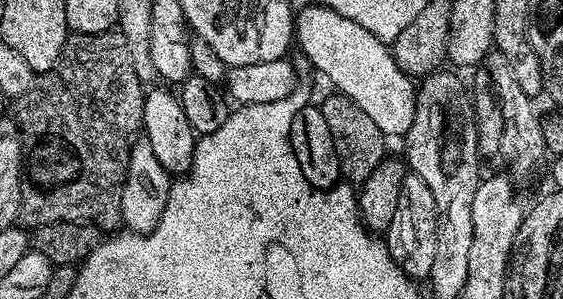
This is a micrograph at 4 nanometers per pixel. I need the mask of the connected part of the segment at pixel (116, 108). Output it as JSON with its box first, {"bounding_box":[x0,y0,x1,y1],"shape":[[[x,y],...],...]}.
{"bounding_box":[17,32,144,234],"shape":[[[121,32],[67,35],[56,66],[50,72],[41,73],[34,87],[17,101],[17,131],[24,149],[24,183],[18,218],[27,229],[65,220],[94,224],[106,234],[123,227],[122,187],[126,184],[132,141],[142,127],[143,95],[144,82],[132,66],[132,54],[128,54],[128,42],[124,42]]]}

